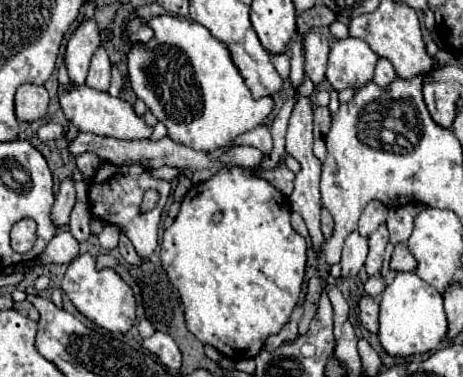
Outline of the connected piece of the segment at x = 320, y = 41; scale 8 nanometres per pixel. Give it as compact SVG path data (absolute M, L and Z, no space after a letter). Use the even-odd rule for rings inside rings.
M309 32L303 40L305 44L305 74L311 78L315 88L325 80L327 58L329 58L329 40L319 32Z

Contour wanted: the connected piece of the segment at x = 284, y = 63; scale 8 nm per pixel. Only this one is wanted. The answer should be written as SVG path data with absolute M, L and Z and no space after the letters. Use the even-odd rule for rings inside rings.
M275 54L275 56L271 56L271 62L275 64L281 78L286 79L289 76L289 56L287 54Z

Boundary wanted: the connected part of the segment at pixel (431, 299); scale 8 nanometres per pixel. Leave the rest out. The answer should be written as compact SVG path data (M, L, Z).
M397 272L395 280L385 286L379 302L379 332L377 338L387 354L411 356L435 350L447 336L447 318L441 294L423 282L415 272Z

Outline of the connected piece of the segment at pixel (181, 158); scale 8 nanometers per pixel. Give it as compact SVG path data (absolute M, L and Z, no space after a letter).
M81 132L77 136L77 140L69 144L69 152L73 156L79 156L83 152L95 152L105 162L117 164L117 166L123 166L123 164L141 164L145 168L161 168L161 166L175 166L175 168L181 168L181 170L191 168L193 170L193 176L199 176L199 182L209 180L215 172L219 172L223 168L217 160L209 158L209 154L197 152L197 150L193 150L189 146L183 146L183 144L177 144L169 136L161 138L159 142L153 142L153 140L117 140L117 138L107 138L107 136L83 134Z

